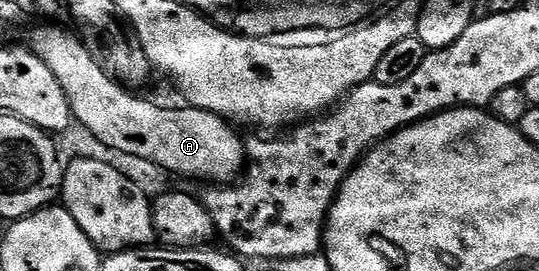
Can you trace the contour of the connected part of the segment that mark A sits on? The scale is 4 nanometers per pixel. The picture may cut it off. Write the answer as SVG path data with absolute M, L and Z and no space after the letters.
M41 24L33 32L31 51L59 78L76 123L81 123L103 147L146 160L185 180L210 180L213 186L228 186L242 175L247 146L230 121L202 108L164 108L153 100L144 100L137 96L141 94L111 79L89 45L73 32L57 24Z

